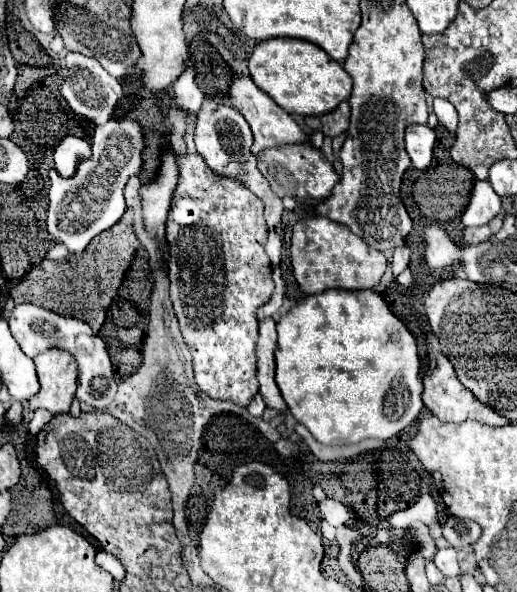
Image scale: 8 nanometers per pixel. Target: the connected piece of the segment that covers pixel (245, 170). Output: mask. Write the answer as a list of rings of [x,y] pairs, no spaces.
[[[223,103],[201,105],[201,109],[197,113],[197,125],[195,125],[195,145],[197,145],[197,153],[207,161],[207,165],[213,171],[217,171],[219,175],[225,175],[225,177],[237,177],[239,181],[243,181],[243,185],[247,185],[249,191],[253,191],[259,199],[263,199],[266,225],[269,230],[274,229],[281,221],[283,203],[271,191],[267,179],[257,171],[255,155],[251,155],[253,135],[251,135],[251,129],[249,129],[245,117],[239,111],[235,111],[233,107],[223,105]]]

